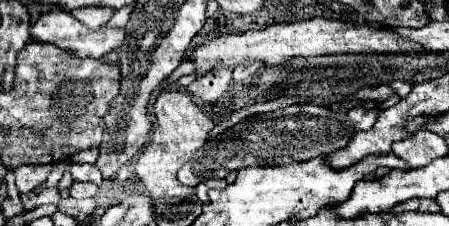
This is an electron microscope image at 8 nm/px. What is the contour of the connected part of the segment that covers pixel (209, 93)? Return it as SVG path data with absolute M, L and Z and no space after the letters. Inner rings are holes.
M217 67L213 75L205 75L205 79L195 79L187 89L189 93L203 99L205 103L211 103L227 91L231 73L233 73L233 67Z

